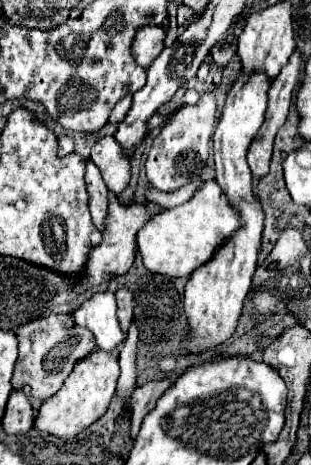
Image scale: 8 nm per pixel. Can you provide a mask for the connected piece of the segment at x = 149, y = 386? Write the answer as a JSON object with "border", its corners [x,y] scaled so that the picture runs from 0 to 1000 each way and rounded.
{"border":[[[505,817],[505,822],[473,822],[466,830],[434,834],[428,856],[421,856],[421,942],[434,946],[460,899],[492,882],[505,860],[524,852],[524,843],[550,830],[543,817]]]}

